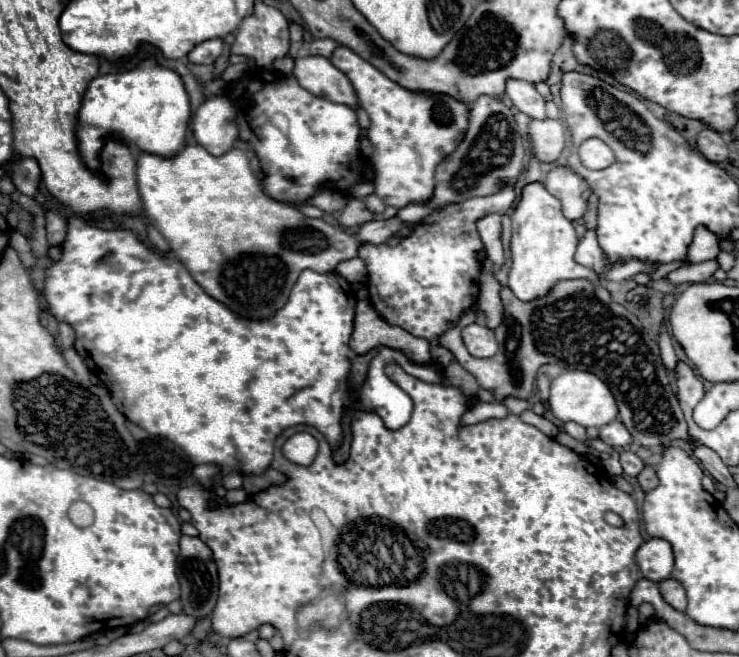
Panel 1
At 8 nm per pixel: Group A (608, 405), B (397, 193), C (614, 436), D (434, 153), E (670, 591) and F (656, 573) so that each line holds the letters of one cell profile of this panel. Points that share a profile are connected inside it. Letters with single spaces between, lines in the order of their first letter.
A
B D
C
E
F

